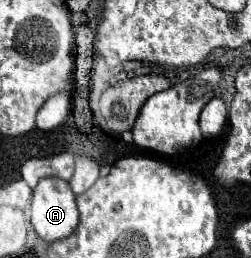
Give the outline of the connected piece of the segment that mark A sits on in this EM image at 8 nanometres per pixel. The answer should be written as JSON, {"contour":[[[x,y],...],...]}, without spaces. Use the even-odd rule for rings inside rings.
{"contour":[[[44,178],[32,194],[32,226],[42,240],[54,242],[72,234],[78,224],[78,208],[68,182]]]}

